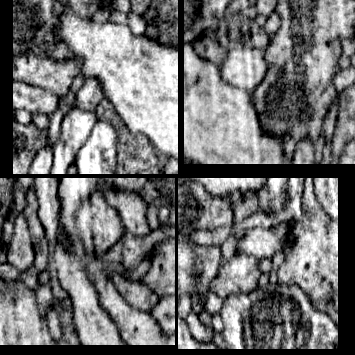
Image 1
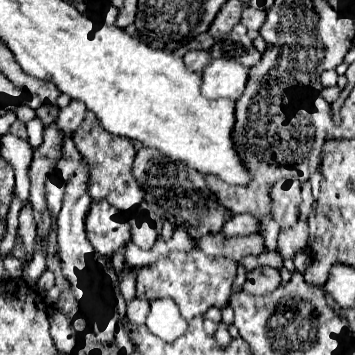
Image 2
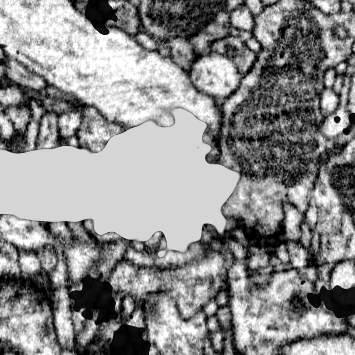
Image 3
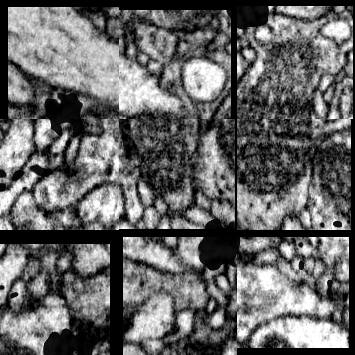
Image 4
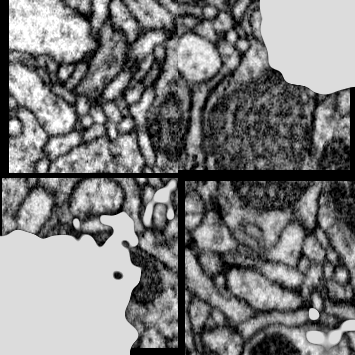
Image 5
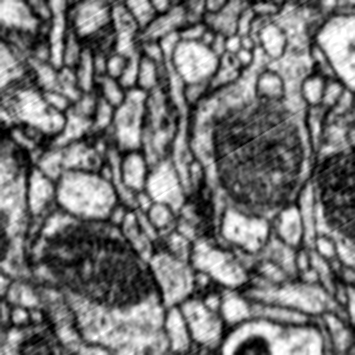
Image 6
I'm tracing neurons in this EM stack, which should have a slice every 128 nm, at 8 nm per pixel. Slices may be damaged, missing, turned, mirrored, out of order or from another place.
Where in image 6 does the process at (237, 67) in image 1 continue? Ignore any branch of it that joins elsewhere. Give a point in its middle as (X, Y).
(195, 61)

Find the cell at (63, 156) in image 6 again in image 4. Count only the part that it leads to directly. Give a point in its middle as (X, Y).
(109, 158)

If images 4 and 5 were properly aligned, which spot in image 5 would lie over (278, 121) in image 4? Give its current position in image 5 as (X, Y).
(278, 120)

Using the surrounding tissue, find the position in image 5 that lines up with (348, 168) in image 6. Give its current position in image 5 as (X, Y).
(343, 160)

